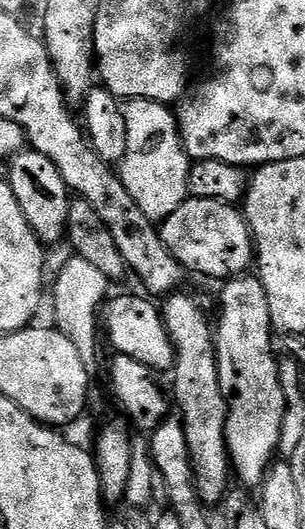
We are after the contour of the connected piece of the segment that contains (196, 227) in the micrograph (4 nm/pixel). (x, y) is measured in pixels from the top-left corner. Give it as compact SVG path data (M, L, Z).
M184 200L168 220L162 221L161 235L169 254L173 254L173 258L184 269L191 271L192 268L218 282L244 275L257 256L246 215L238 207L223 204L219 200Z

